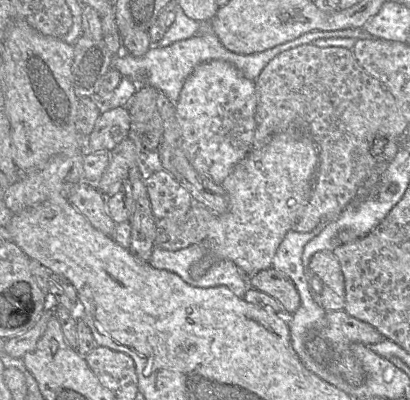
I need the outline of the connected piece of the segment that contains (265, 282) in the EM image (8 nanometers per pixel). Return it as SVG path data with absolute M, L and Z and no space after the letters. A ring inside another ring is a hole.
M270 268L248 277L251 288L275 298L287 313L294 313L300 306L300 296L293 281L283 272Z

